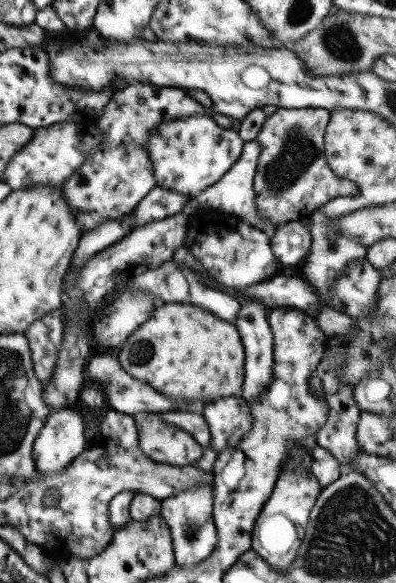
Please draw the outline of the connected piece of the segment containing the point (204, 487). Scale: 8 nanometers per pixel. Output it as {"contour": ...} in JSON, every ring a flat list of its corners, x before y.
{"contour":[[201,483,197,487,189,487,161,501,160,515,169,526,174,558,176,564,181,567,193,567,215,550,218,534,213,518,213,494,213,485]]}

